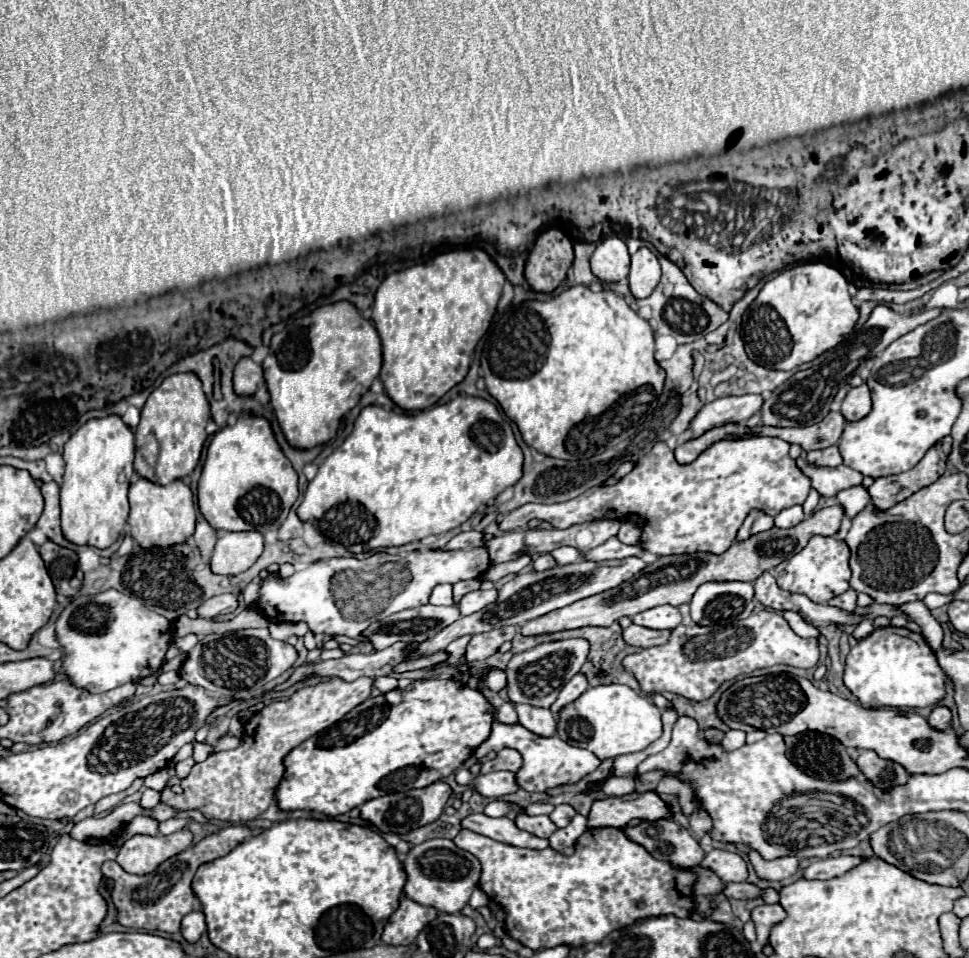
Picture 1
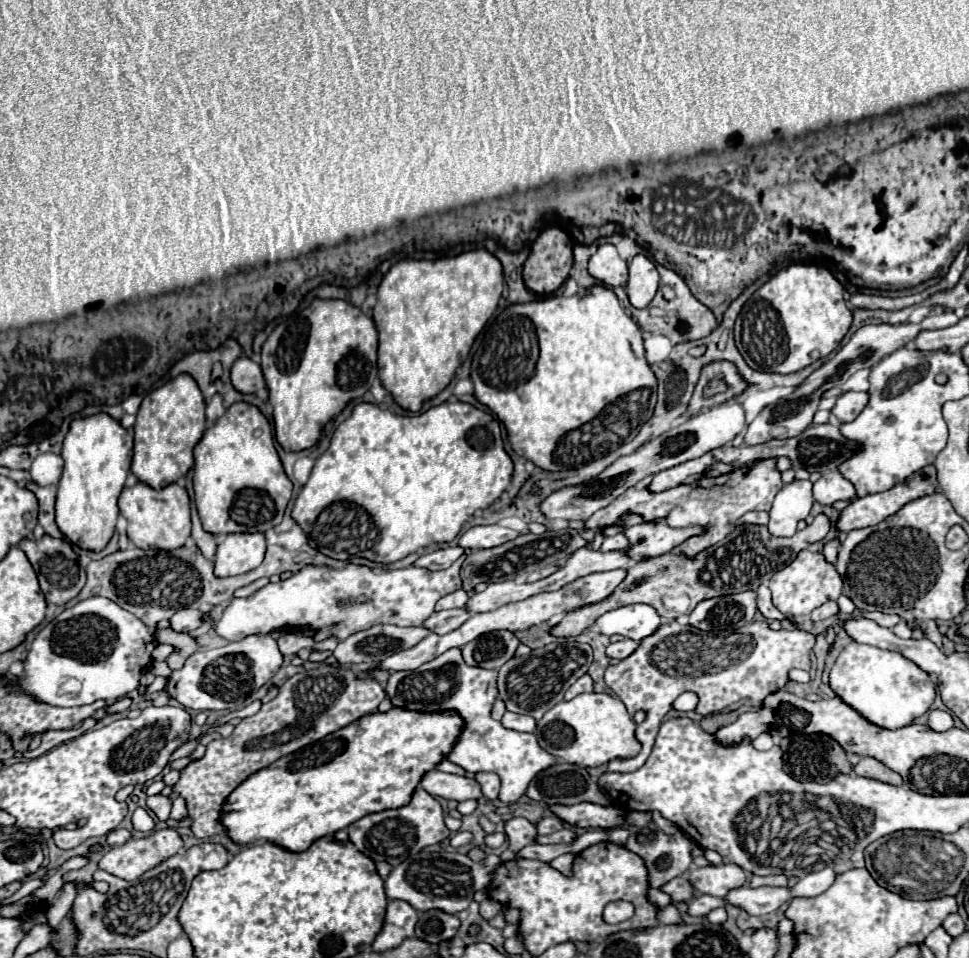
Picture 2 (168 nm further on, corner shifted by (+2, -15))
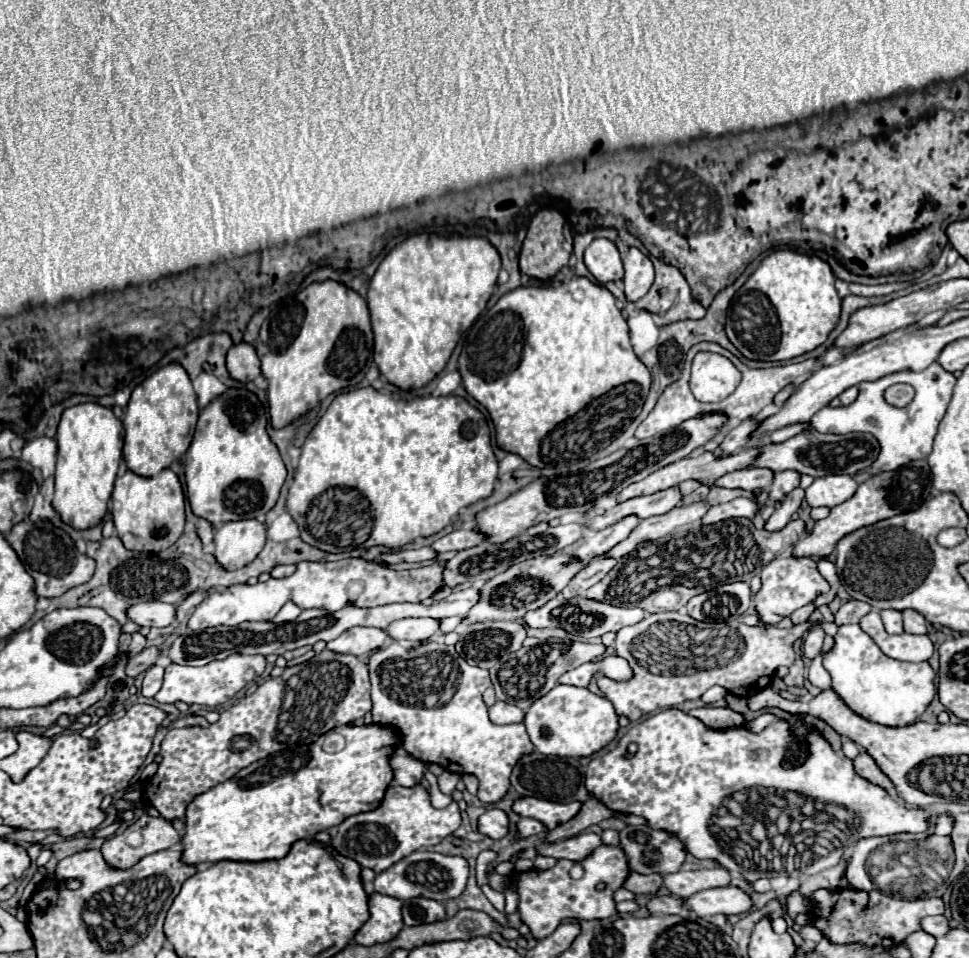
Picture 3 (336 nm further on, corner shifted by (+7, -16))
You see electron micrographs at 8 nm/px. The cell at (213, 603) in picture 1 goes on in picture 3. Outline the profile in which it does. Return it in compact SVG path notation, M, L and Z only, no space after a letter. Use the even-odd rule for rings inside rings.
M144 602L144 604L132 606L128 610L128 616L140 626L164 628L176 622L176 606L164 604L164 602Z

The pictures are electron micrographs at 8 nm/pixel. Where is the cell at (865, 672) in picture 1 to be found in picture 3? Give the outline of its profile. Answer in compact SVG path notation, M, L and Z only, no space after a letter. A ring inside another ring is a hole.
M858 624L840 626L838 634L834 636L834 642L836 642L836 646L832 648L832 652L828 652L824 656L824 668L832 676L832 690L858 716L862 716L862 718L866 718L870 722L882 724L882 726L908 726L908 724L916 722L920 718L920 714L932 702L932 698L936 694L936 688L934 688L934 670L930 668L928 662L912 664L912 662L900 662L900 660L894 660L894 658L886 656L874 644L874 640L866 632L862 632L862 628Z

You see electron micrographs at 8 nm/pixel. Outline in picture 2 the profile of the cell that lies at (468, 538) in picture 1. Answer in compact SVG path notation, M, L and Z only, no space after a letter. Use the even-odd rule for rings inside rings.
M445 547L445 549L437 549L431 551L427 555L421 555L415 561L415 567L425 567L431 571L439 571L439 569L447 569L455 559L459 559L463 555L461 547Z

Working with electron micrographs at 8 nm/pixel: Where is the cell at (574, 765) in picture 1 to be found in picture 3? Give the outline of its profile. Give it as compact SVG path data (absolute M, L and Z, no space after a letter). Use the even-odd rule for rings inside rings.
M430 638L428 642L412 650L392 640L382 650L370 656L368 670L370 670L370 684L372 684L372 718L374 722L396 726L402 732L402 748L406 752L410 752L414 758L422 762L440 764L448 772L474 774L480 780L478 798L486 804L500 802L506 796L506 792L510 790L510 772L514 770L514 764L518 764L522 756L532 752L532 742L526 734L524 724L496 726L490 722L488 708L482 702L482 694L490 686L488 670L470 666L454 650L454 646L446 646L438 638ZM424 670L430 670L428 676L434 682L428 694L424 694Z

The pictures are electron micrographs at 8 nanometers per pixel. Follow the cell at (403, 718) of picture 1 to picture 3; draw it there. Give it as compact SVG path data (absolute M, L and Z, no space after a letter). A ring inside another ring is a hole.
M374 722L364 726L346 724L326 732L310 746L282 750L242 768L234 778L210 788L190 802L186 810L186 832L182 836L182 860L194 866L218 860L278 860L290 852L294 842L314 838L318 832L338 826L354 814L378 808L386 788L394 780L390 756L394 756L396 746L400 744L394 728L382 728L382 724Z

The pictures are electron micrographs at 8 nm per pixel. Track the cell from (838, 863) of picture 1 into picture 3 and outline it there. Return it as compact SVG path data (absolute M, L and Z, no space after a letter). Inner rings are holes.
M736 886L712 888L706 892L698 892L686 898L686 908L694 910L698 916L714 916L714 914L746 914L754 908L750 894Z

